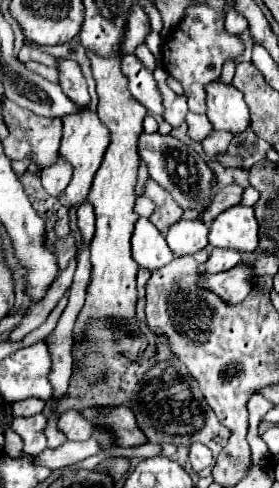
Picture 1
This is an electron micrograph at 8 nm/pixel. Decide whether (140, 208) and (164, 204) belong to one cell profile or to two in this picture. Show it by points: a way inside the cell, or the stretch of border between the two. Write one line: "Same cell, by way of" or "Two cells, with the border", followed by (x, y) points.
Two cells, with the border (143, 195), (155, 203), (155, 212), (151, 214), (151, 217), (149, 219)

